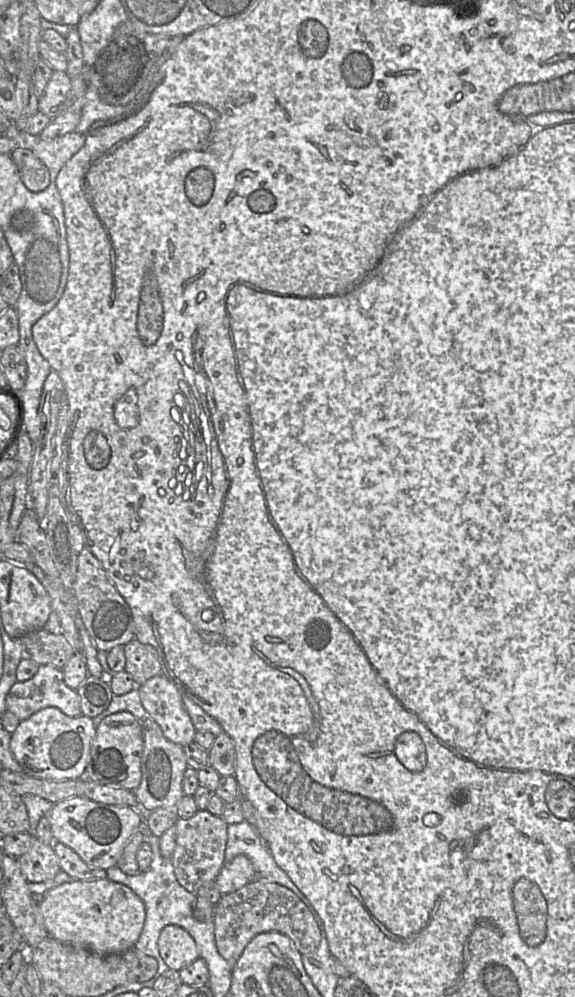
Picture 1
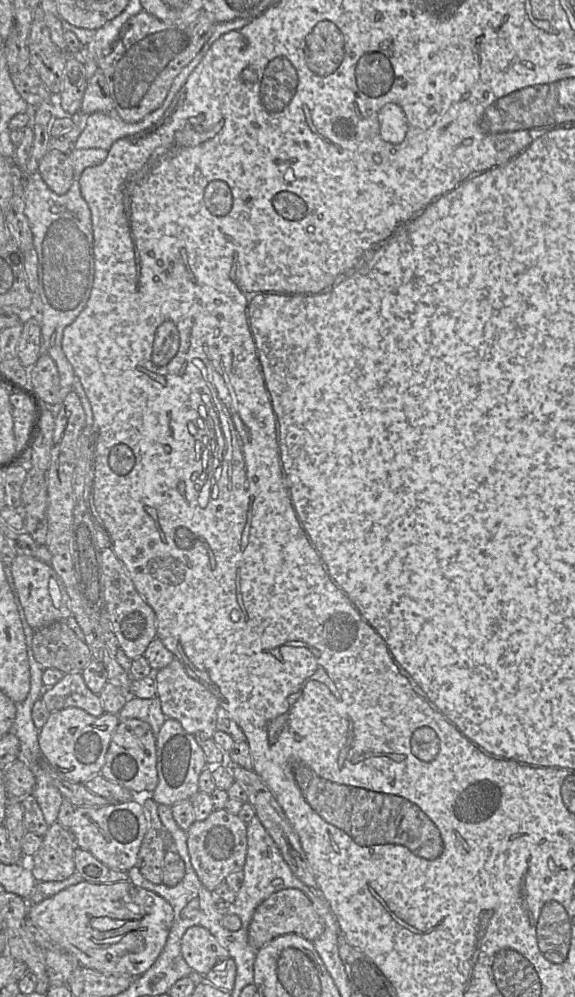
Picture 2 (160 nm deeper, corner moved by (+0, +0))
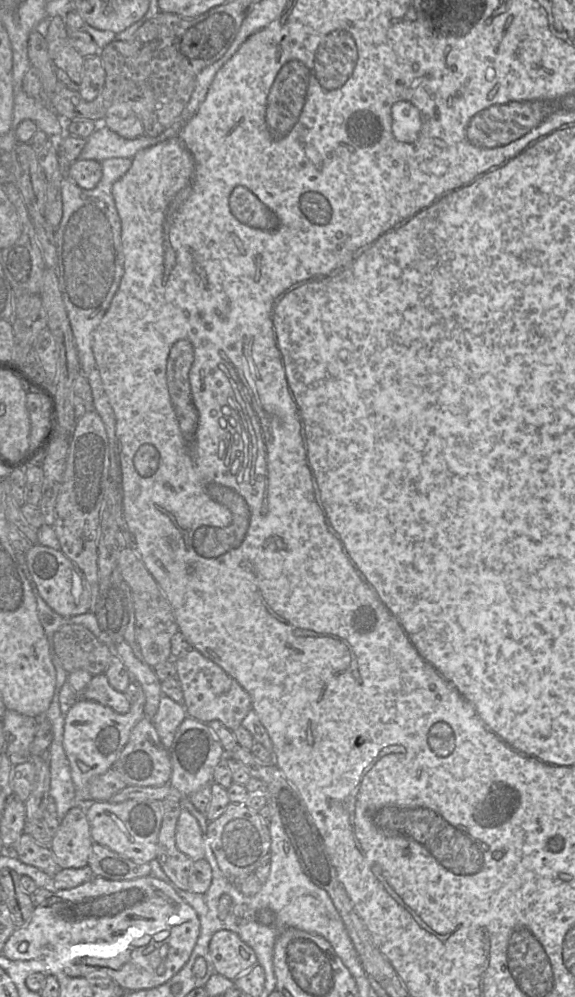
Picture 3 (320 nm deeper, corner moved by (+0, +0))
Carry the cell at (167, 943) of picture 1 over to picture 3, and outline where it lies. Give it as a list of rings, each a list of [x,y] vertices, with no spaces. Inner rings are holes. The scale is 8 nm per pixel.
[[[229,930],[215,932],[209,943],[209,954],[215,973],[230,980],[257,965],[254,950]]]

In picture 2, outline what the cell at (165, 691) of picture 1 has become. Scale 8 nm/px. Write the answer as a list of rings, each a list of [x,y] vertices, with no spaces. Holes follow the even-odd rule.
[[[174,659],[160,669],[156,675],[157,698],[165,716],[178,721],[186,732],[196,736],[198,733],[213,734],[221,708],[218,698],[201,682],[190,676],[184,665]]]

